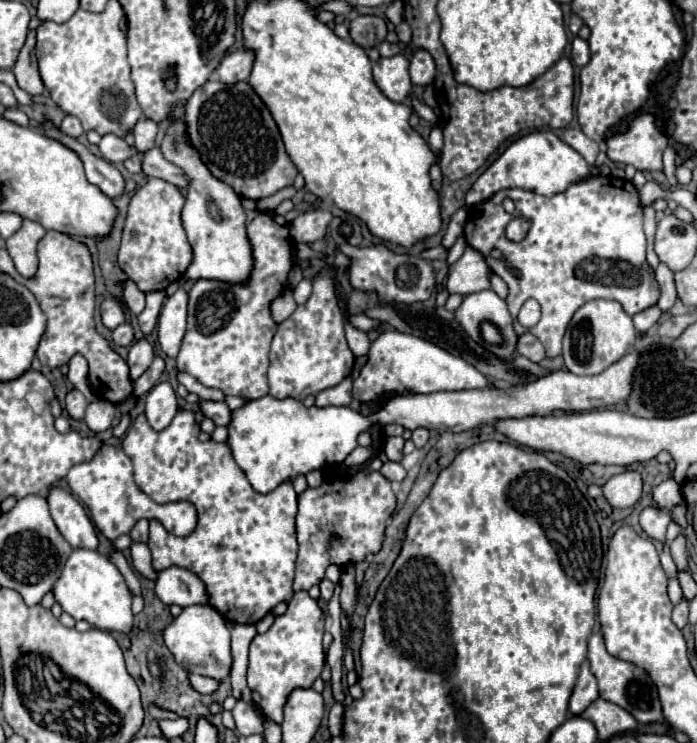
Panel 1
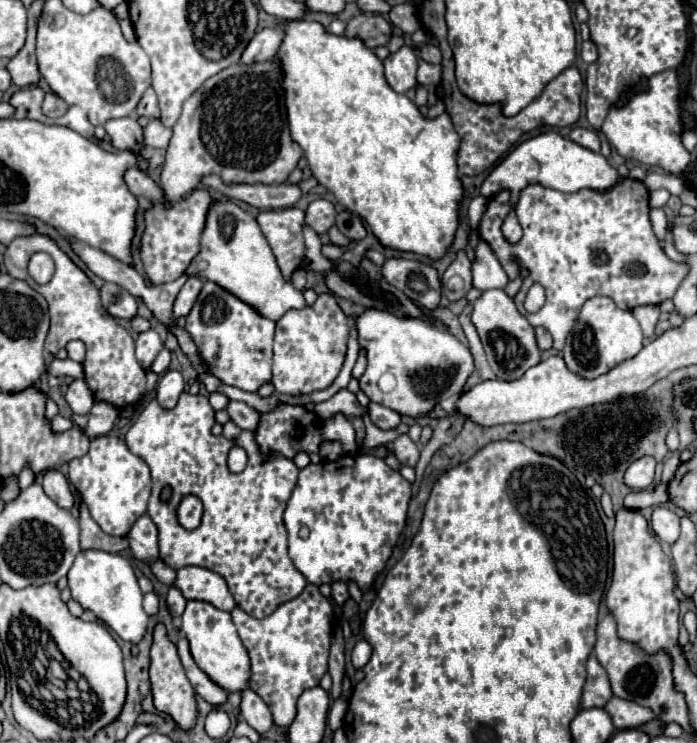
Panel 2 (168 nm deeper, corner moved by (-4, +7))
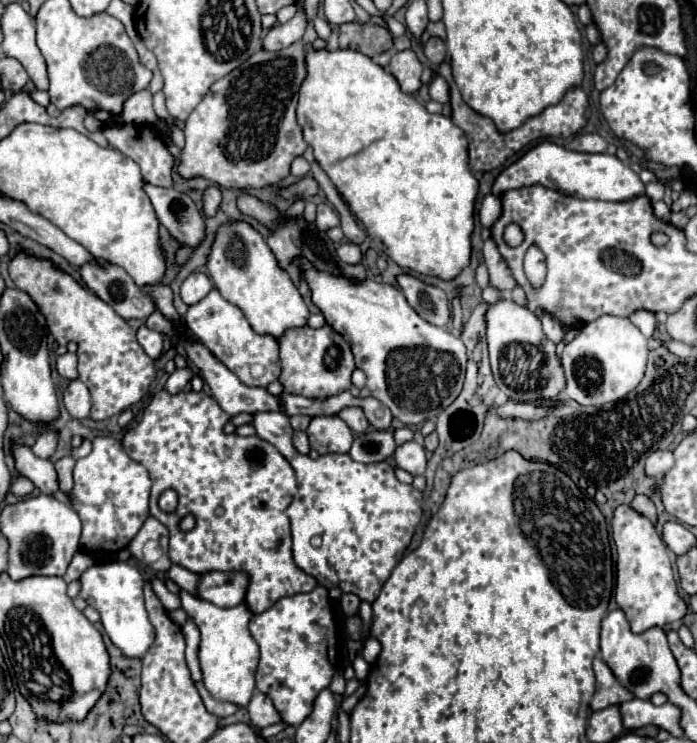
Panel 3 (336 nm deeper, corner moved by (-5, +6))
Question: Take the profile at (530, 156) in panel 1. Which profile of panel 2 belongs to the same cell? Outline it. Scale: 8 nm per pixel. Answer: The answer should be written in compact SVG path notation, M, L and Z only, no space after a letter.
M544 132L534 136L520 146L516 146L484 180L480 194L492 198L500 190L520 192L528 184L544 184L546 188L554 188L560 192L578 192L584 188L606 192L620 182L620 174L616 168L604 158L600 152L592 152L588 148L580 148L580 144L562 138L558 132Z

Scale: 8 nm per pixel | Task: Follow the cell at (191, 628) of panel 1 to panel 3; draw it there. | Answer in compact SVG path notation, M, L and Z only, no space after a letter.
M181 591L181 605L187 617L199 627L201 631L201 645L199 645L199 661L203 671L203 681L209 693L219 701L229 701L235 705L245 707L253 693L255 693L255 669L259 661L259 645L251 637L247 625L253 613L245 603L221 609L209 601L203 601L187 591Z

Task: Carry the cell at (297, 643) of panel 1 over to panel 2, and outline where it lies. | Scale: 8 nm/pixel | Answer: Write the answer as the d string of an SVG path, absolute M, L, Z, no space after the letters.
M308 584L300 596L280 604L266 618L260 618L260 620L252 618L242 608L234 608L232 618L234 618L234 624L238 628L238 636L242 638L244 646L250 654L250 660L252 660L250 688L268 704L268 708L272 710L276 726L290 726L296 718L296 700L300 698L300 694L308 688L318 686L322 676L328 670L328 650L330 650L330 632L332 632L332 604L320 594L318 586Z

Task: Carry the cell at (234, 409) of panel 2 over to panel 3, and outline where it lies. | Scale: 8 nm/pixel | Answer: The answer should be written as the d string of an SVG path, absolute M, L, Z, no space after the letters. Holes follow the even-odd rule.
M253 413L253 427L257 437L275 445L297 473L299 491L287 509L297 567L325 589L339 587L373 603L421 521L421 491L397 481L393 467L385 461L365 465L339 453L319 459L299 455L291 443L289 417L283 413ZM315 535L321 537L321 547L311 545Z

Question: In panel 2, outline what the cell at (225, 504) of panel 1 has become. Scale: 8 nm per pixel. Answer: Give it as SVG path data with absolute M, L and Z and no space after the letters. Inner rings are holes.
M182 392L178 404L170 410L150 400L128 430L126 444L152 472L148 516L160 532L160 560L174 570L196 564L218 572L226 578L238 606L254 618L264 618L280 604L296 598L308 584L288 556L286 528L282 522L296 486L298 468L290 458L276 452L262 454L254 434L242 430L238 444L246 450L248 464L240 474L232 474L226 466L226 458L234 442L224 436L214 436L214 424L214 408L208 398ZM164 486L172 488L170 502L160 500ZM188 494L198 496L204 504L202 524L194 530L184 530L176 516L180 500Z

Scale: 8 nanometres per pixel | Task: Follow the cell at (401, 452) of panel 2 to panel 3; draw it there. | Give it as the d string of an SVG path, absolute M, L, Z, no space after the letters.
M407 441L397 447L395 461L397 461L397 467L409 471L411 475L423 475L425 463L427 463L425 449L415 441Z

